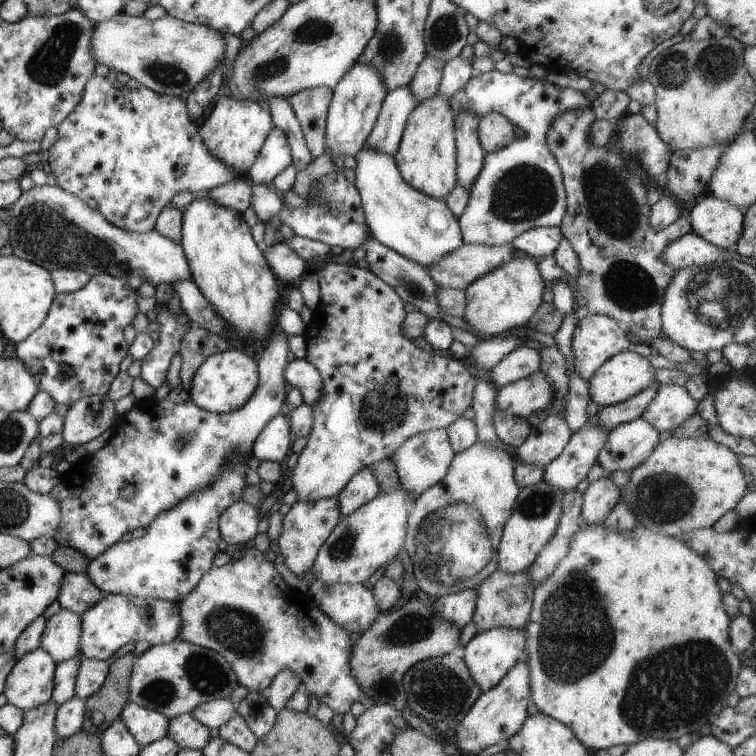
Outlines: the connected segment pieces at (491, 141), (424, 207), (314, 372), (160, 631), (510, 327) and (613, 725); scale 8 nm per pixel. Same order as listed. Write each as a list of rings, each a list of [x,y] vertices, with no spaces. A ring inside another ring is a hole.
[[[490,112],[482,115],[478,125],[478,136],[482,148],[489,154],[508,146],[516,139],[514,124],[503,114]]]
[[[362,147],[362,150],[356,154],[355,158],[357,159],[355,186],[358,192],[360,192],[362,208],[369,232],[378,242],[382,242],[384,246],[391,248],[394,252],[404,256],[404,258],[413,260],[423,267],[436,264],[440,258],[446,258],[446,254],[458,250],[458,247],[464,244],[458,218],[454,216],[445,201],[431,197],[410,186],[402,178],[394,156],[382,154],[382,152],[374,150],[374,148],[366,150],[366,148]]]
[[[290,359],[284,369],[284,376],[291,388],[300,390],[308,406],[314,406],[323,397],[322,376],[318,368],[308,360]]]
[[[107,593],[102,600],[91,606],[90,610],[83,612],[81,617],[82,636],[80,639],[80,654],[83,658],[101,661],[110,661],[116,650],[128,644],[128,642],[146,640],[146,642],[150,643],[150,646],[172,642],[172,640],[178,639],[178,632],[180,632],[180,626],[182,626],[178,603],[160,600],[160,598],[142,598],[114,593]]]
[[[516,253],[514,260],[498,266],[465,288],[467,304],[462,319],[478,336],[494,337],[524,327],[543,303],[544,282],[532,257]]]
[[[581,524],[581,529],[570,538],[570,550],[554,572],[535,586],[532,612],[526,622],[525,631],[525,656],[530,666],[531,700],[538,710],[562,722],[572,729],[574,736],[582,741],[586,748],[602,750],[611,746],[633,745],[646,738],[680,739],[684,734],[696,736],[710,716],[718,714],[725,706],[728,696],[736,690],[736,678],[743,667],[738,655],[732,650],[730,640],[730,617],[724,610],[724,595],[718,586],[718,577],[710,564],[692,548],[686,546],[681,538],[672,538],[668,535],[658,534],[637,525],[626,532],[616,532],[606,528],[604,524],[588,526]]]

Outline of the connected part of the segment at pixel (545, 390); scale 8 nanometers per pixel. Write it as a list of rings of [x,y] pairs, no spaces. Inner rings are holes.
[[[540,369],[528,378],[520,378],[499,389],[496,404],[502,414],[510,418],[527,419],[532,412],[548,408],[552,400],[554,384]]]

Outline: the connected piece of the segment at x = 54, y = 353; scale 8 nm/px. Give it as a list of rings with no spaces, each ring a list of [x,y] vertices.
[[[104,273],[92,276],[80,290],[55,294],[44,322],[16,346],[18,360],[37,378],[40,391],[48,392],[57,404],[69,405],[81,398],[104,396],[108,392],[112,381],[120,372],[120,362],[129,354],[124,328],[132,324],[139,312],[136,292],[124,280]]]

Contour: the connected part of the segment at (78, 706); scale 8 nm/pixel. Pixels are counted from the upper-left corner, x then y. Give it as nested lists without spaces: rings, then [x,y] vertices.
[[[77,694],[58,707],[54,730],[59,739],[72,736],[82,729],[86,718],[86,702]]]

